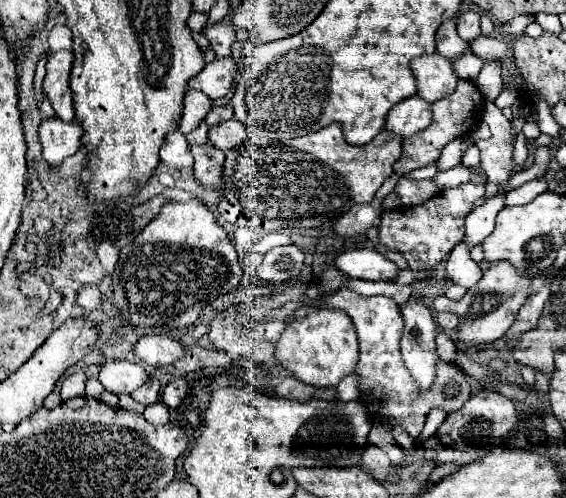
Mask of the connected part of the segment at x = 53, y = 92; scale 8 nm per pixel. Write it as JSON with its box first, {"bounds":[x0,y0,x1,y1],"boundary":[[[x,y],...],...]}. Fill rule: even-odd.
{"bounds":[43,50,75,122],"boundary":[[[61,50],[61,52],[49,54],[47,76],[45,76],[45,82],[43,82],[43,90],[45,90],[51,106],[55,108],[57,118],[61,118],[65,122],[75,120],[71,88],[69,88],[71,62],[73,62],[71,50]]]}

